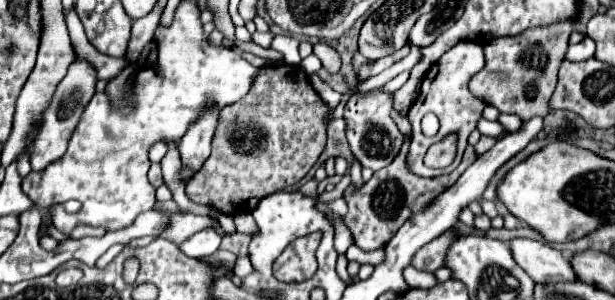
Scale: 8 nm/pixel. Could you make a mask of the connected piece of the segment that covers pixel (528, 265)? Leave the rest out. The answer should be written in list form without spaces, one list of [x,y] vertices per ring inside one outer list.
[[[515,238],[513,242],[509,242],[509,246],[513,250],[515,262],[539,284],[559,284],[579,280],[577,274],[573,272],[569,258],[565,258],[557,248],[549,244]]]

